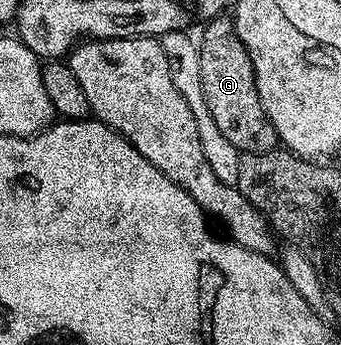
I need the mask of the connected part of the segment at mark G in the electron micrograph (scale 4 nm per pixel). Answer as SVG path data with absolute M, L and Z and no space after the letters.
M233 18L211 19L203 27L206 28L198 43L201 84L208 111L217 128L241 153L259 155L275 150L279 146L278 134L260 105L254 66L248 49L236 33Z

